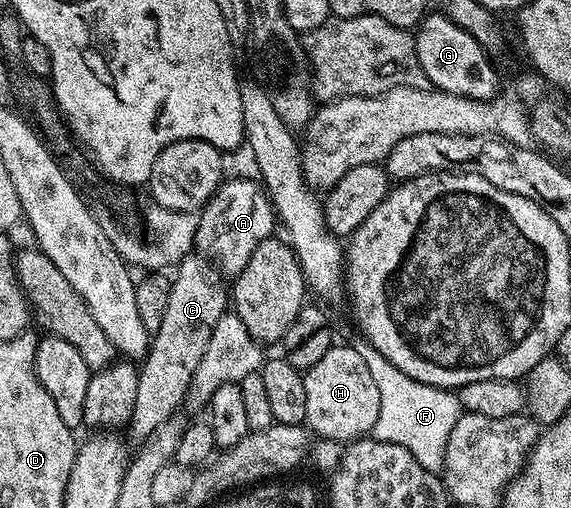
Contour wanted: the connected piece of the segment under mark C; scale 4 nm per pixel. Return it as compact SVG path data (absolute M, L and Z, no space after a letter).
M188 254L175 265L174 273L176 275L171 276L170 301L166 304L162 325L151 336L148 354L143 356L139 364L138 397L134 397L134 413L126 424L127 438L132 438L136 445L149 439L186 403L194 369L198 369L198 361L202 361L202 353L206 353L210 333L214 333L218 317L226 314L230 307L225 280L203 255Z

